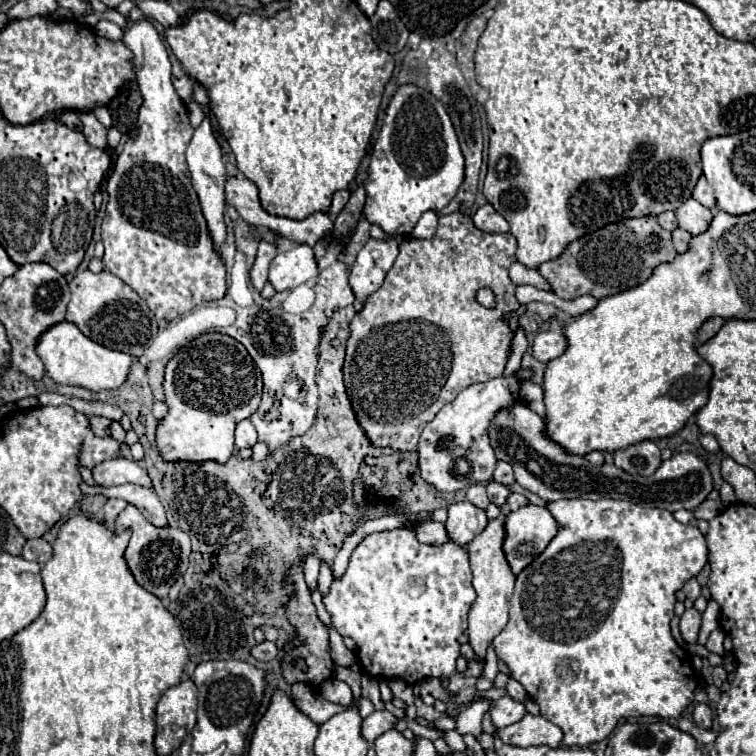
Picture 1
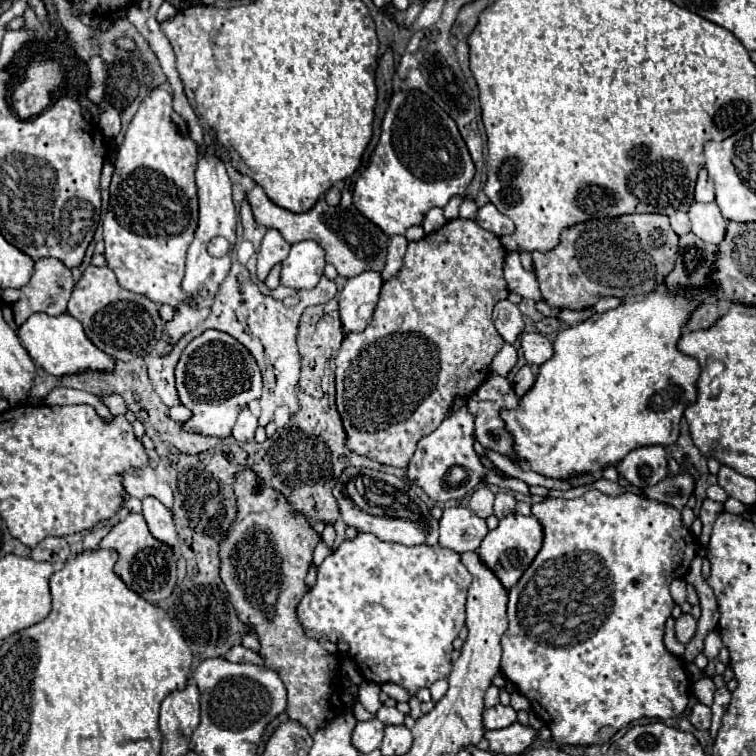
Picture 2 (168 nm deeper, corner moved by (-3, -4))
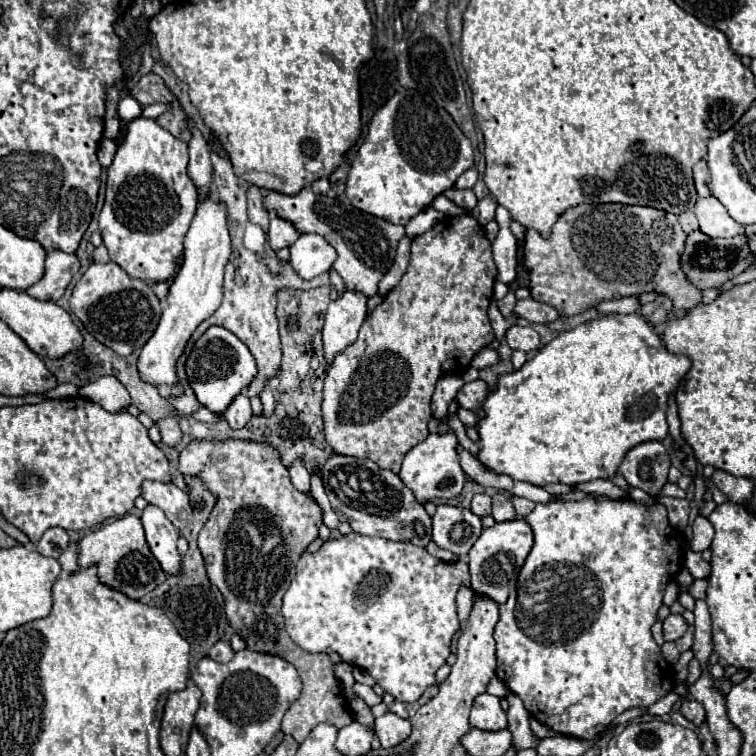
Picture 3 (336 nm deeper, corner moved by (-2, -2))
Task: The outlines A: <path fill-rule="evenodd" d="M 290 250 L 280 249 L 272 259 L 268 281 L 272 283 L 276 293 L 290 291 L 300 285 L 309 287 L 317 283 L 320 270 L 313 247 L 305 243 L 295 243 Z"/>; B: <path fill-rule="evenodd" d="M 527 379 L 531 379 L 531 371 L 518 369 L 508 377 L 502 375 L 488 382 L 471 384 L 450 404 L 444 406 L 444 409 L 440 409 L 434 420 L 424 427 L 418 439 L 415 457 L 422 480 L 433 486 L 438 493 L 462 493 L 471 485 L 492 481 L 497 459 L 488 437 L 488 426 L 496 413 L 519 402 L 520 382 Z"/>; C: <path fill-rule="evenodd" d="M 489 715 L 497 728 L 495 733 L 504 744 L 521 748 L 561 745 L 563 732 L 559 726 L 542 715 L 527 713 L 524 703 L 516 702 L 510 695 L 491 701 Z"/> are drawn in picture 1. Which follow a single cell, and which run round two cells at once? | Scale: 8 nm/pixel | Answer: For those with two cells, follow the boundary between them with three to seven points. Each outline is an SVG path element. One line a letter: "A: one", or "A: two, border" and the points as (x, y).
A: one
B: one
C: two, border (527, 713), (510, 725), (497, 728)

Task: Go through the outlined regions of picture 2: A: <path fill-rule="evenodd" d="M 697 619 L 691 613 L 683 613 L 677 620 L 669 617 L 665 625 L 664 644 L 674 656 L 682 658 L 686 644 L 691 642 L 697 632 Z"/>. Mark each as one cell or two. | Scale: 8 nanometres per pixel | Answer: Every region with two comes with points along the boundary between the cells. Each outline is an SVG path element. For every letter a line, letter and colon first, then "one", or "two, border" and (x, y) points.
A: two, border (676, 620), (674, 623), (675, 635), (685, 644)

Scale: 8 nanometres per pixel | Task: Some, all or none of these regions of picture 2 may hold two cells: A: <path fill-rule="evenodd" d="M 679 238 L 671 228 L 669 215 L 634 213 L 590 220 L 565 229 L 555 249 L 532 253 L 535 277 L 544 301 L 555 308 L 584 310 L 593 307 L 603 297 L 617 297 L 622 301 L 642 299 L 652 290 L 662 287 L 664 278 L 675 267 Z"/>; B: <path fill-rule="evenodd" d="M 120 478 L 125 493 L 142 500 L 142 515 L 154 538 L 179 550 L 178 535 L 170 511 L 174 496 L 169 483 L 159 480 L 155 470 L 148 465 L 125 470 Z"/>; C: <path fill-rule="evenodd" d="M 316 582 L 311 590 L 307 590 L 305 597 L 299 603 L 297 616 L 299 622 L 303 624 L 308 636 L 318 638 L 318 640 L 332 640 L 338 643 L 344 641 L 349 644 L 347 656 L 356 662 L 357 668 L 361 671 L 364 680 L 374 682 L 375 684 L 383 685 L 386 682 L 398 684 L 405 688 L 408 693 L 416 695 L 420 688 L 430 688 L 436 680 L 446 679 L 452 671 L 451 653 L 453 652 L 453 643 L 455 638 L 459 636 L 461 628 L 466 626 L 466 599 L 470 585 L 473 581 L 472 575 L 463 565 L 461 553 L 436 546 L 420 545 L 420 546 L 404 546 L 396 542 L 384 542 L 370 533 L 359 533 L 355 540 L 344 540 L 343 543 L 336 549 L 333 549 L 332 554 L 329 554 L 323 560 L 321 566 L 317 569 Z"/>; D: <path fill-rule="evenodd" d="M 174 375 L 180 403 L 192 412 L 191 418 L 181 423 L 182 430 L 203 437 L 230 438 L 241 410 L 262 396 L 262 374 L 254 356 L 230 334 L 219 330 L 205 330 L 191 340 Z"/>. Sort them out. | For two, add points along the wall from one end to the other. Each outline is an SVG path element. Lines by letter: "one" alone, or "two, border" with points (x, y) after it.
A: one
B: two, border (141, 499), (147, 495), (156, 497), (169, 509)
C: one
D: one

